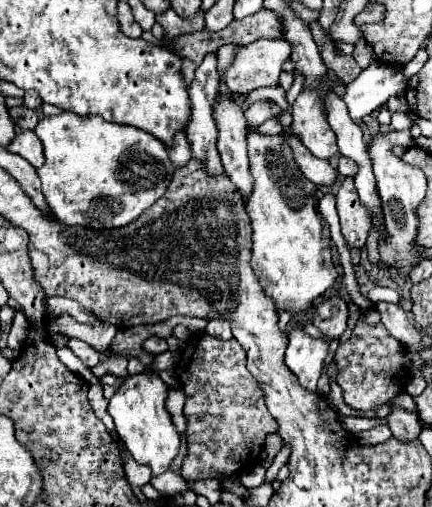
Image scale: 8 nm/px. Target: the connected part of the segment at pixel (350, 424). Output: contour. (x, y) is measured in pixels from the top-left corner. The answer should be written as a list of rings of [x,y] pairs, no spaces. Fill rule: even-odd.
[[[340,415],[338,421],[342,423],[342,427],[348,431],[348,433],[360,433],[360,431],[366,431],[366,429],[372,429],[376,425],[387,424],[386,418],[368,419],[368,417],[344,417]]]

